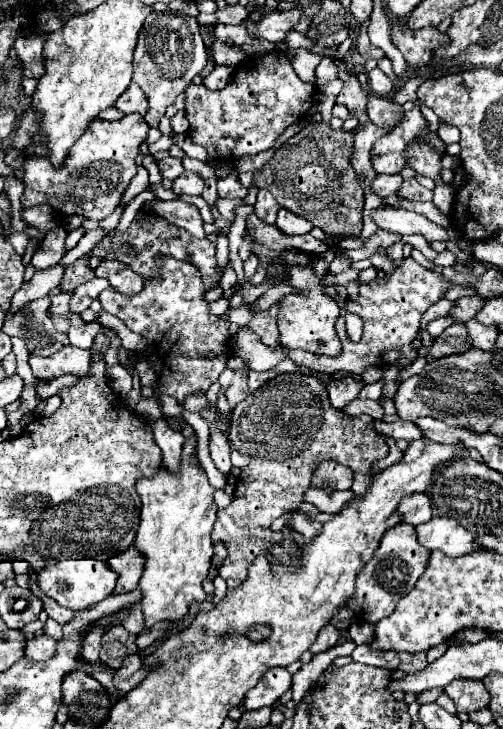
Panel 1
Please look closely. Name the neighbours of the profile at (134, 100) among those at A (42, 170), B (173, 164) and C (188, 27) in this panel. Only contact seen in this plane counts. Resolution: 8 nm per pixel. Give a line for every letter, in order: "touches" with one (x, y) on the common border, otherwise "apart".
A: touches (135, 113)
B: apart
C: touches (144, 94)

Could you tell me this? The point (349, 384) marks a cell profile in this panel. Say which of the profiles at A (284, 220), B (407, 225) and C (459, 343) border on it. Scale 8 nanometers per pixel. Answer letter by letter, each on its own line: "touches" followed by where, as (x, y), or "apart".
A: apart
B: apart
C: apart

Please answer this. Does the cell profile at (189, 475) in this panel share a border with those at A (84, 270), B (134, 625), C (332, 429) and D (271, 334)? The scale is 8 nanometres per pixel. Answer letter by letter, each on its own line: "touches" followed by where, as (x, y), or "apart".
A: apart
B: touches (142, 614)
C: touches (213, 526)
D: apart

